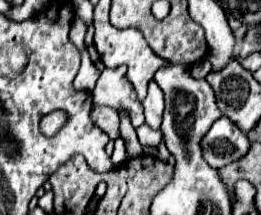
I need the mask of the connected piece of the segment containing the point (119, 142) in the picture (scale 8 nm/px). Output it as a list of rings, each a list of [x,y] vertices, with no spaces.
[[[120,136],[114,141],[114,150],[111,160],[115,166],[120,166],[126,161],[125,140]]]

